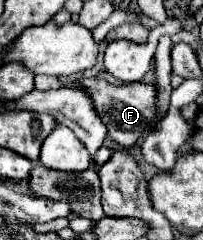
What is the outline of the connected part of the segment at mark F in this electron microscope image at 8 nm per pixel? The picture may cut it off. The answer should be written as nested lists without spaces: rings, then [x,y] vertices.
[[[79,79],[79,87],[91,97],[93,107],[97,115],[101,115],[101,121],[107,125],[109,137],[119,143],[121,147],[129,149],[137,143],[137,139],[151,129],[153,119],[155,119],[155,85],[145,85],[145,83],[129,83],[129,85],[111,85],[105,79]]]

